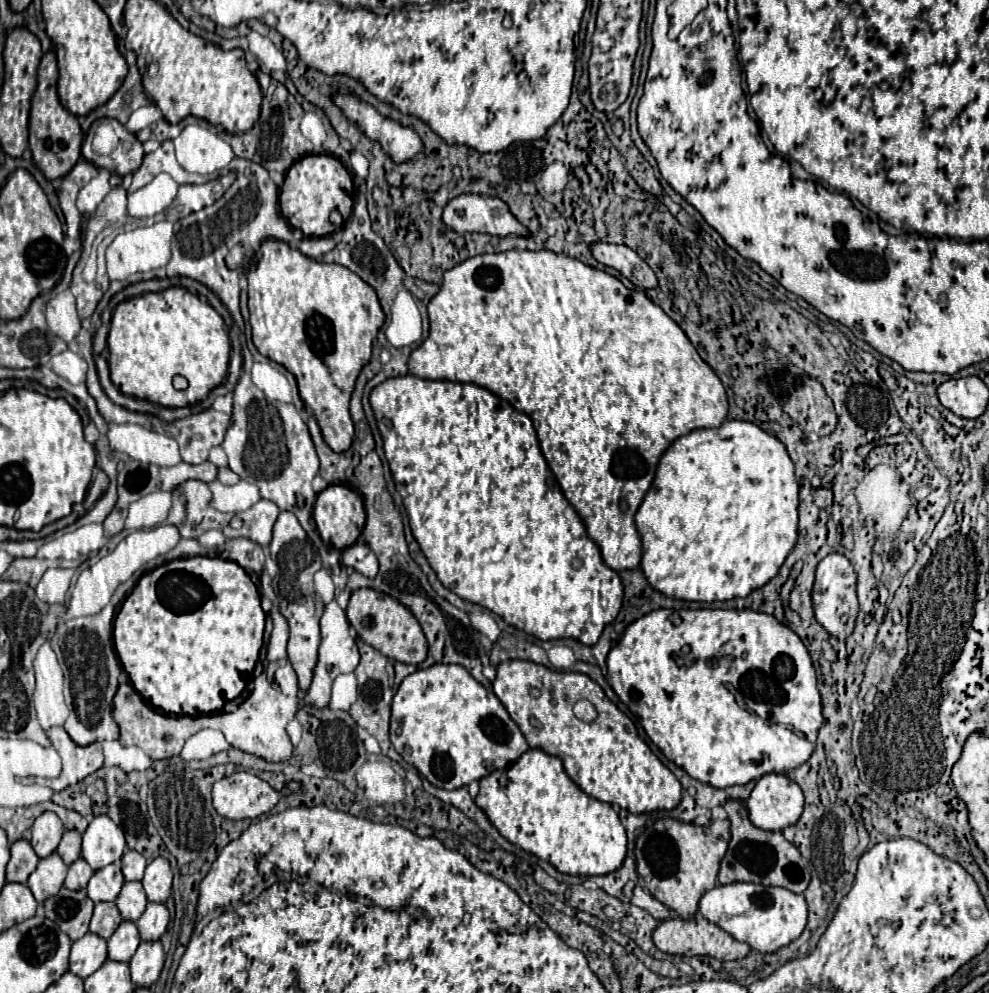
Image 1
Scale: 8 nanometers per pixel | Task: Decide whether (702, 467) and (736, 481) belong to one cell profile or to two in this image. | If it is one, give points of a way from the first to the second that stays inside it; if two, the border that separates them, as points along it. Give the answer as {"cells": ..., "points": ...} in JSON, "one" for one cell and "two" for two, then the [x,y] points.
{"cells":"one","points":[[719,469]]}

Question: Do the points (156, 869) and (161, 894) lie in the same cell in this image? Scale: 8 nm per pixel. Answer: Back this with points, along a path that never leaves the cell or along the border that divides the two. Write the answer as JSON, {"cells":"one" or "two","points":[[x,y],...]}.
{"cells":"one","points":[[164,887]]}

